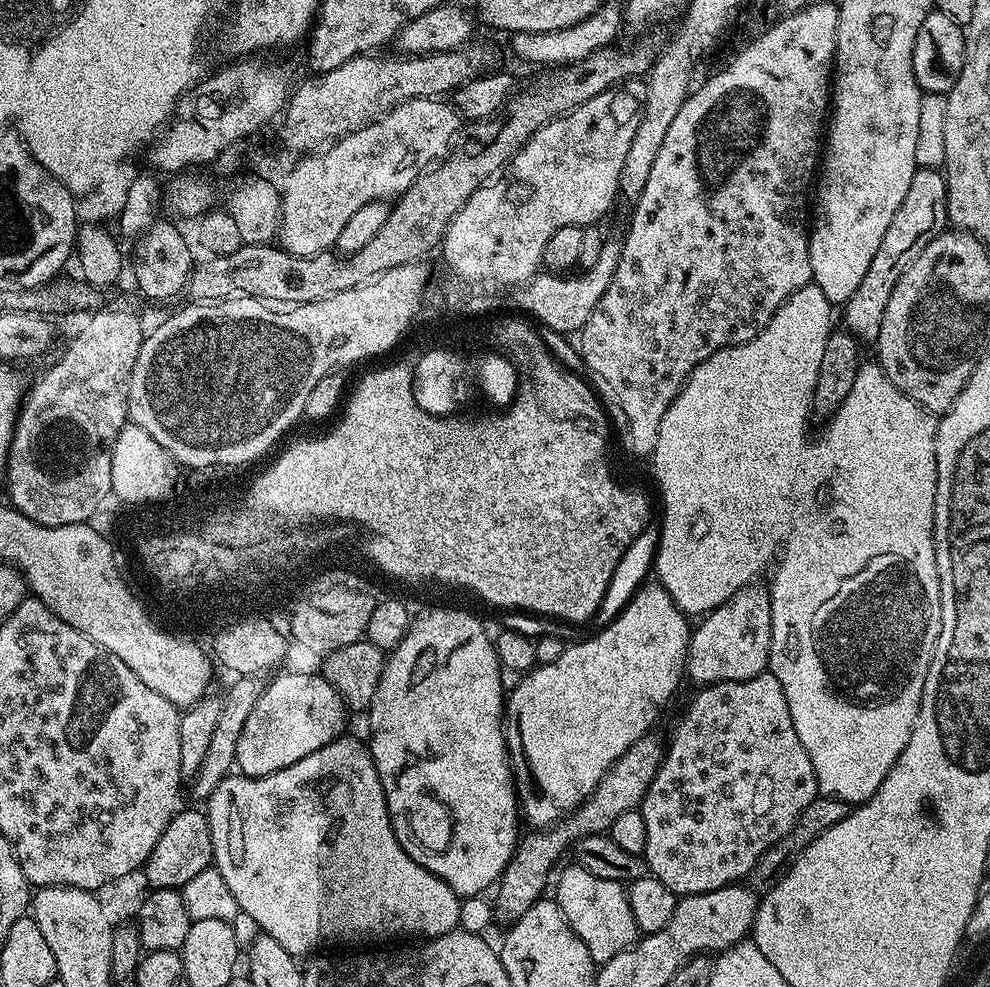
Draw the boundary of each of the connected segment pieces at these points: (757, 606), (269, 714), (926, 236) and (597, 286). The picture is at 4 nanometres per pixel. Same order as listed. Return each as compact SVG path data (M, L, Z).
M747 584L701 620L704 621L692 628L692 637L688 640L686 676L689 681L692 679L696 686L707 686L721 684L723 680L749 680L768 668L772 638L771 594L764 584Z
M284 672L269 679L258 706L250 710L250 718L242 726L235 767L246 776L265 776L306 758L306 754L314 754L314 750L322 750L343 733L344 712L346 705L339 690L323 675Z
M917 167L910 182L910 190L894 214L894 222L890 222L890 230L886 230L886 238L882 238L882 246L878 248L866 278L862 278L862 286L858 286L847 304L843 305L845 329L851 330L861 341L879 341L884 311L901 274L910 267L918 254L922 254L922 250L926 250L934 237L945 231L948 223L948 182L943 171L939 168Z
M605 239L598 262L580 274L584 276L572 276L569 280L547 280L544 274L533 276L519 289L521 306L533 316L528 315L537 325L545 324L552 332L579 333L580 329L586 326L593 310L600 307L600 300L614 278L614 270L618 270L620 246L619 239Z

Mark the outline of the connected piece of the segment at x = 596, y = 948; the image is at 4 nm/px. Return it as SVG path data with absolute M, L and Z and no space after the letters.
M573 866L566 869L557 880L555 877L554 888L555 884L555 902L562 910L566 922L574 930L574 934L578 934L582 942L586 942L593 964L599 966L610 962L614 954L636 943L638 939L636 919L630 910L628 890L623 883L598 878L597 875L590 874L586 868Z

